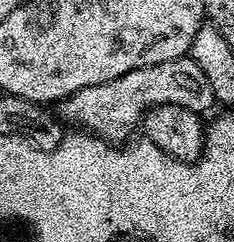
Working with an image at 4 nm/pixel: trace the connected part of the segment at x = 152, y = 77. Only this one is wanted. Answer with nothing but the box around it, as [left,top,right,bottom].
[58,57,216,141]

